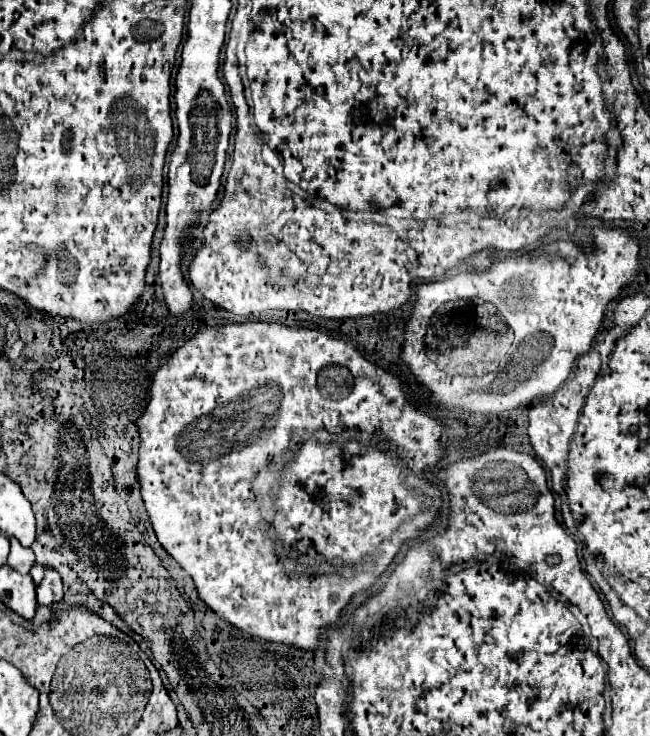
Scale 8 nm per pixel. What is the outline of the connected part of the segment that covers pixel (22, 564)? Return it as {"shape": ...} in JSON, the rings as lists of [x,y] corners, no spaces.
{"shape":[[[11,537],[11,548],[7,563],[15,571],[19,571],[19,573],[29,573],[29,569],[35,563],[35,557],[33,557],[33,551],[31,549],[21,547],[19,541],[15,537]]]}

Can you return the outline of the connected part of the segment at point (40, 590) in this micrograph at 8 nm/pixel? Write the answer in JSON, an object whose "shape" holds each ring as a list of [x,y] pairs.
{"shape":[[[45,567],[45,575],[41,579],[41,583],[37,585],[37,601],[41,605],[49,605],[53,601],[61,601],[63,599],[63,585],[61,585],[61,577],[55,569]]]}

